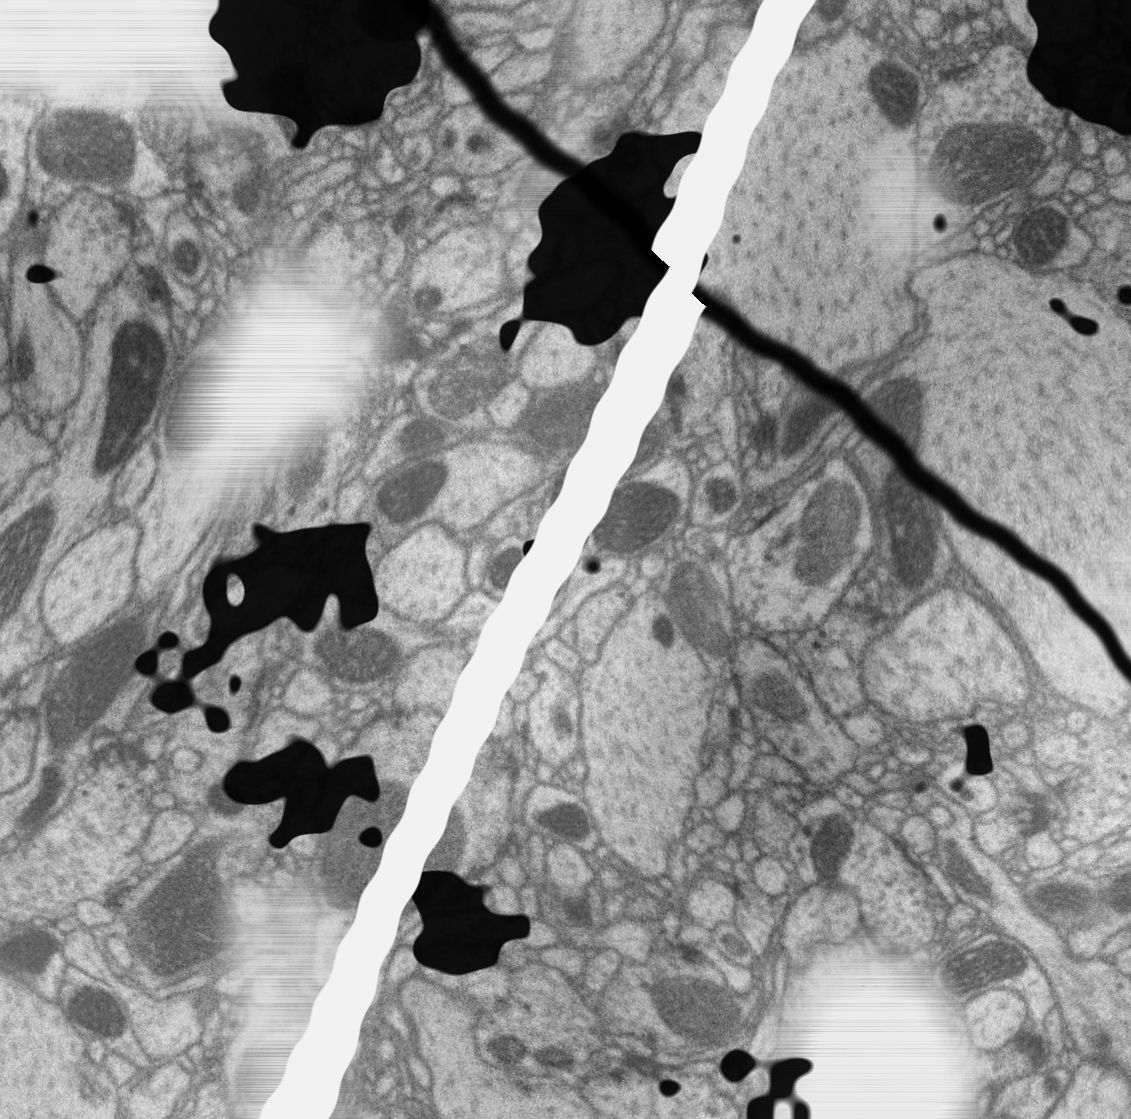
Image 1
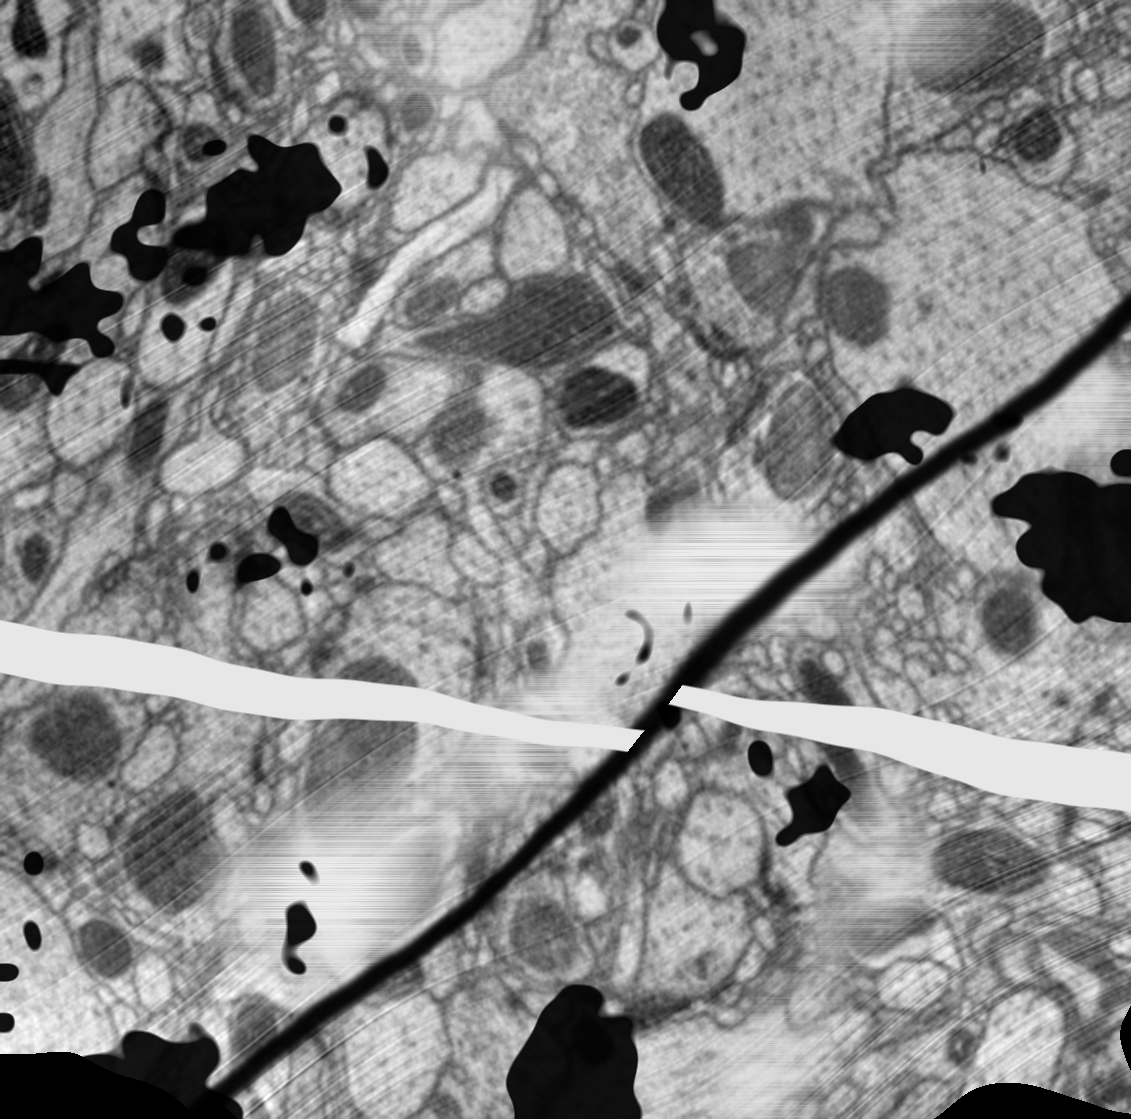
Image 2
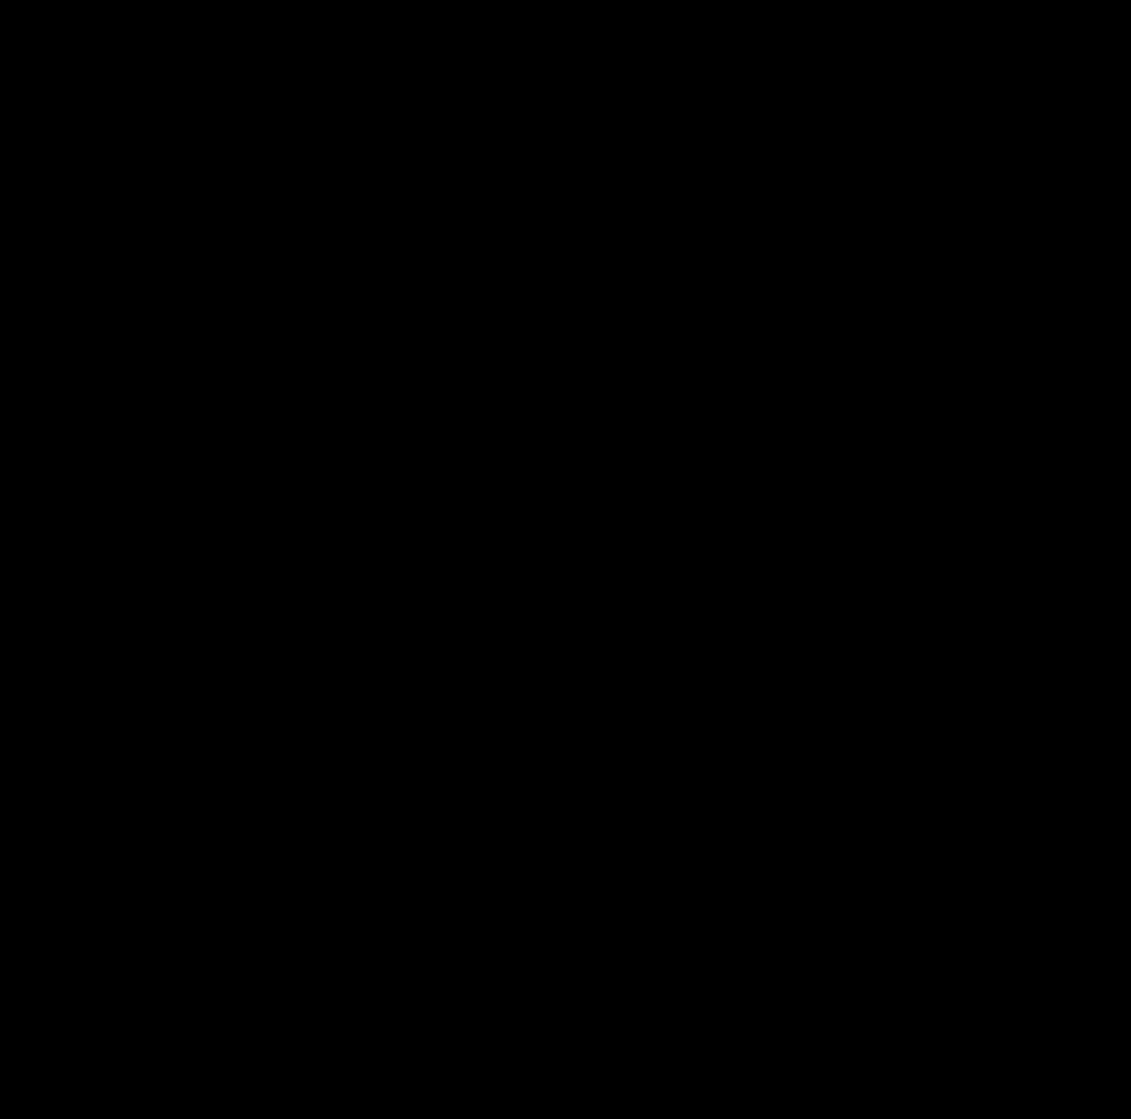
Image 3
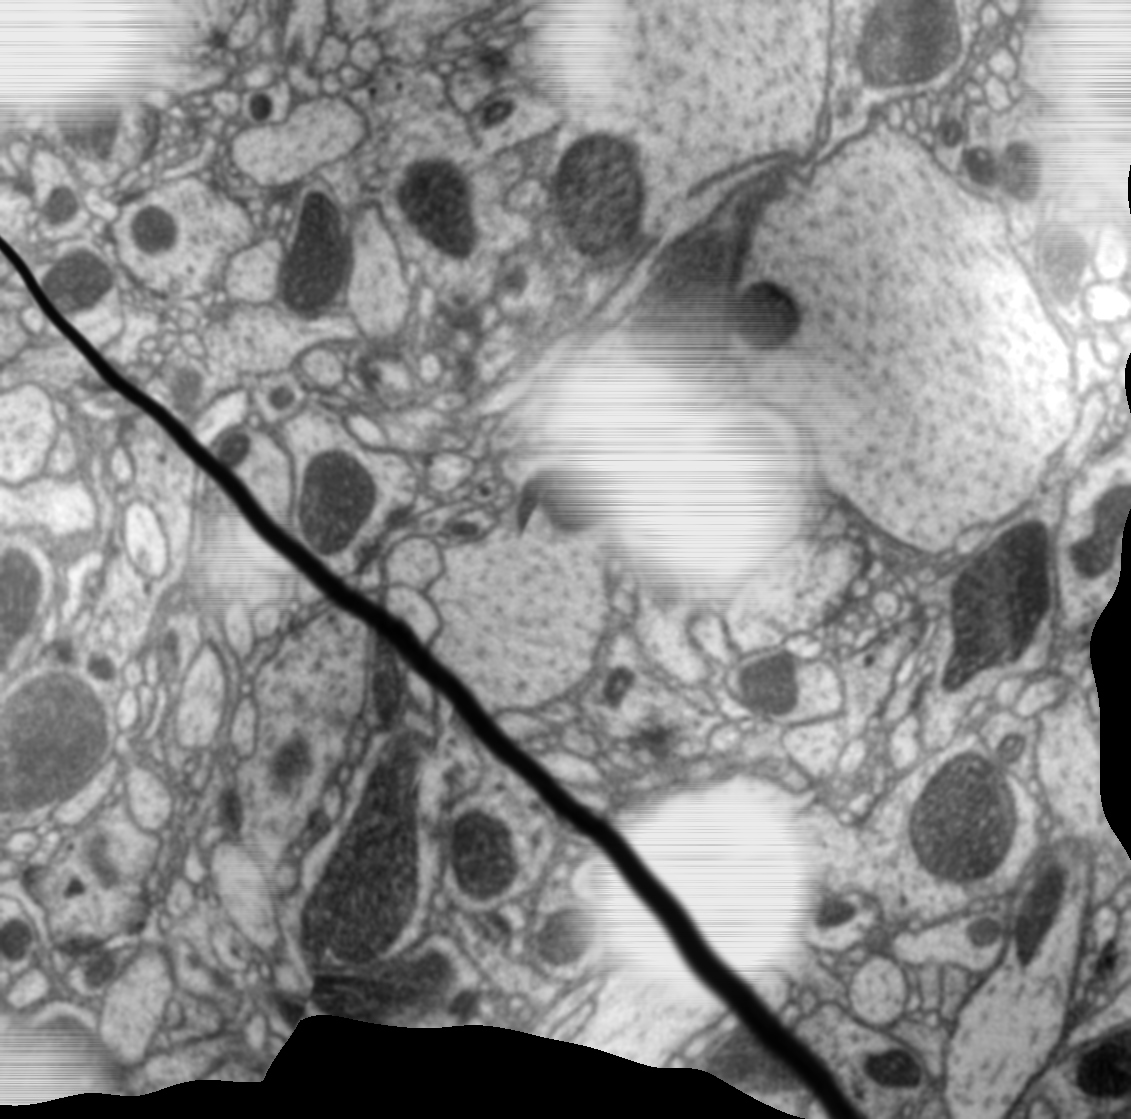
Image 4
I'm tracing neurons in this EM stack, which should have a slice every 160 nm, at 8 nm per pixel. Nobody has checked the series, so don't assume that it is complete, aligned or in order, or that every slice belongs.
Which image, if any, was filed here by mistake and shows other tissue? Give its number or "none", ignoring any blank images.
none

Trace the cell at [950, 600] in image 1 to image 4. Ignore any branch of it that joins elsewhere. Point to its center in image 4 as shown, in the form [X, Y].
[803, 586]

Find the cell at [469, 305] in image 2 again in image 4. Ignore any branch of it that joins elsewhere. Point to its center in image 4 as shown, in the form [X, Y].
[325, 369]

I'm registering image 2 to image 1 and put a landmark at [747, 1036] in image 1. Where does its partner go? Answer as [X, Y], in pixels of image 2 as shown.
[595, 976]

